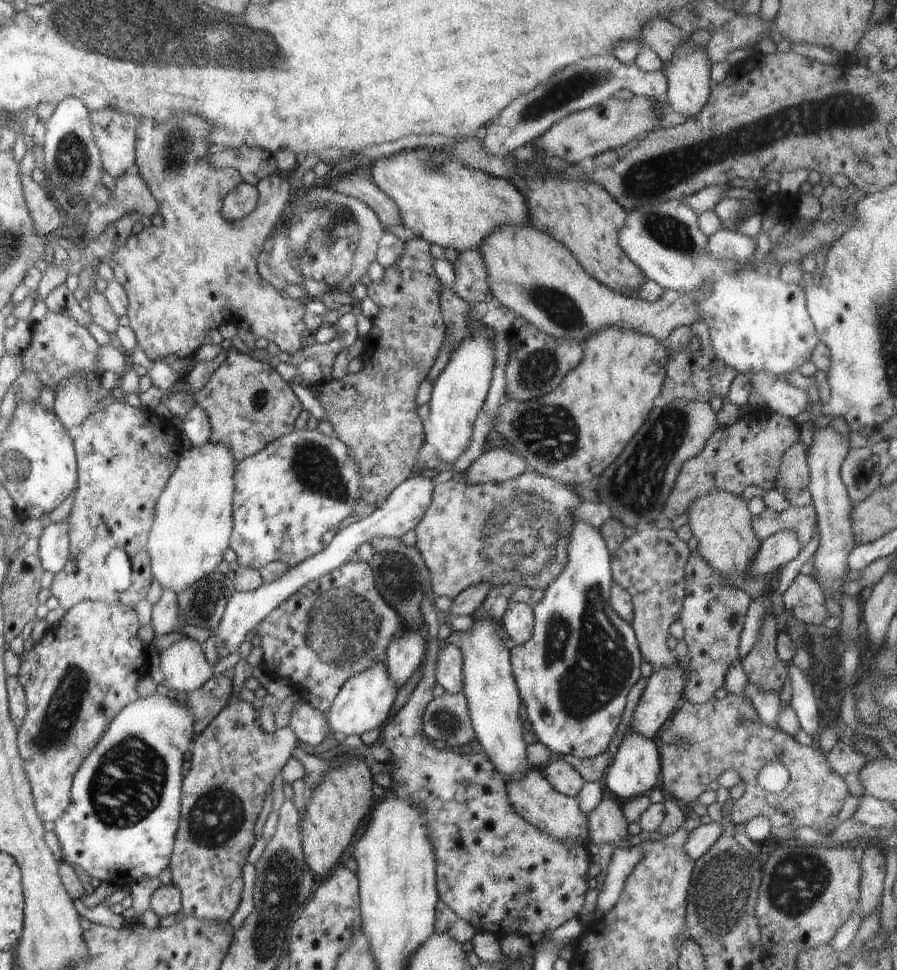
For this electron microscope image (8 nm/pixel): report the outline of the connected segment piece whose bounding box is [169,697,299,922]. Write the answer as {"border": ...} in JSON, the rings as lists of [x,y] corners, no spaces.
{"border":[[[232,697],[218,716],[193,738],[191,767],[183,778],[179,827],[169,862],[172,884],[180,890],[184,916],[227,922],[240,906],[244,890],[242,868],[255,843],[256,819],[264,808],[267,791],[274,785],[274,778],[292,758],[297,748],[296,742],[299,741],[288,725],[266,733],[261,728],[257,714],[252,704]]]}

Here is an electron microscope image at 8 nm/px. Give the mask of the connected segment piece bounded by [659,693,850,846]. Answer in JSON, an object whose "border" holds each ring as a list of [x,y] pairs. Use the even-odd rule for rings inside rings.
{"border":[[[728,693],[722,699],[712,698],[701,705],[684,701],[684,704],[673,712],[668,723],[660,732],[662,746],[660,746],[660,776],[662,776],[662,790],[666,795],[682,800],[684,804],[694,802],[708,790],[708,784],[718,780],[718,776],[726,770],[738,772],[741,781],[746,784],[745,791],[737,801],[734,801],[734,809],[728,814],[734,824],[746,823],[756,816],[768,816],[771,821],[770,839],[768,844],[776,846],[780,840],[790,840],[796,835],[797,828],[810,826],[812,830],[820,830],[826,826],[826,822],[836,817],[842,809],[844,802],[849,797],[845,780],[838,776],[826,760],[824,752],[816,746],[805,746],[793,736],[780,730],[778,727],[770,727],[764,724],[750,699],[745,696],[734,696]],[[768,764],[781,764],[788,770],[790,782],[782,792],[766,792],[762,786],[758,786],[756,778],[760,770]]]}

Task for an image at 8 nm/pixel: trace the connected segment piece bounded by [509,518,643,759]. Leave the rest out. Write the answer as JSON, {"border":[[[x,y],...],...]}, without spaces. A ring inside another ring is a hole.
{"border":[[[575,518],[568,534],[566,554],[562,572],[546,590],[538,593],[537,601],[532,605],[532,636],[524,644],[509,650],[510,664],[520,700],[526,707],[527,720],[537,740],[554,753],[589,759],[604,754],[616,734],[628,693],[641,677],[640,664],[643,661],[634,629],[610,606],[613,583],[611,554],[600,531],[585,520]]]}

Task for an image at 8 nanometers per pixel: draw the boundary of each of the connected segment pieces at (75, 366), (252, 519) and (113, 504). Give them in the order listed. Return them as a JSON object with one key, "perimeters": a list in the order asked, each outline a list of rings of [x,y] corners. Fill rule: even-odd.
{"perimeters":[[[[48,310],[40,322],[32,326],[31,343],[21,354],[23,370],[34,372],[42,381],[56,391],[68,376],[80,375],[82,372],[96,372],[98,368],[98,350],[100,346],[92,338],[87,328],[76,324],[64,313]]],[[[298,428],[294,429],[292,434],[283,436],[282,438],[274,440],[268,444],[266,448],[263,448],[260,452],[247,457],[244,460],[236,463],[236,472],[234,472],[235,489],[233,494],[233,531],[231,534],[229,547],[234,550],[237,556],[237,562],[240,567],[250,567],[252,569],[259,569],[270,562],[280,561],[288,566],[293,566],[304,562],[307,557],[318,554],[321,550],[324,550],[325,546],[330,544],[332,537],[339,531],[342,520],[346,520],[347,516],[352,514],[356,503],[360,502],[360,470],[358,470],[358,464],[356,460],[352,458],[352,453],[342,440],[338,440],[336,435],[326,435],[320,432],[318,429],[310,430],[310,428]]],[[[106,400],[81,423],[80,434],[75,442],[76,456],[79,459],[79,487],[74,494],[74,503],[69,513],[68,536],[69,556],[66,566],[55,574],[51,592],[65,611],[82,600],[98,600],[104,604],[122,604],[124,608],[135,608],[146,598],[152,572],[147,550],[147,538],[154,522],[155,504],[162,494],[172,472],[181,459],[183,445],[181,432],[172,422],[172,417],[161,410],[132,407],[130,404]],[[112,548],[120,548],[128,554],[132,564],[132,584],[128,590],[116,590],[114,580],[104,566],[104,560]]]]}

